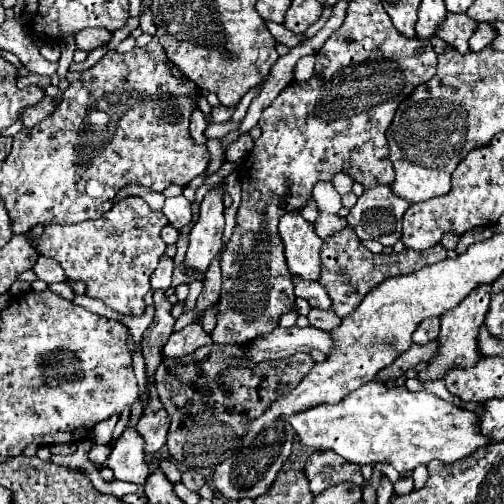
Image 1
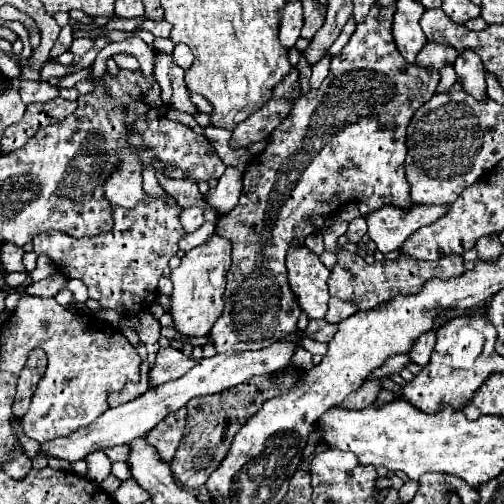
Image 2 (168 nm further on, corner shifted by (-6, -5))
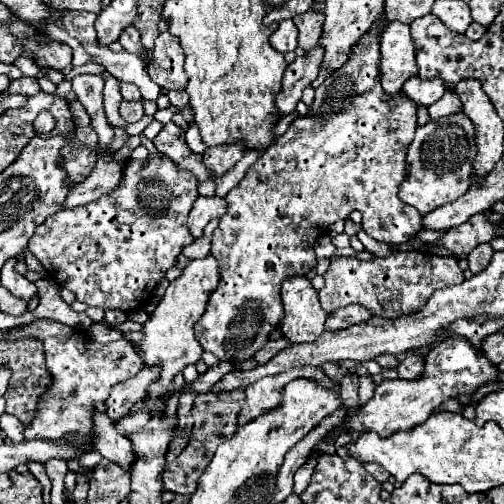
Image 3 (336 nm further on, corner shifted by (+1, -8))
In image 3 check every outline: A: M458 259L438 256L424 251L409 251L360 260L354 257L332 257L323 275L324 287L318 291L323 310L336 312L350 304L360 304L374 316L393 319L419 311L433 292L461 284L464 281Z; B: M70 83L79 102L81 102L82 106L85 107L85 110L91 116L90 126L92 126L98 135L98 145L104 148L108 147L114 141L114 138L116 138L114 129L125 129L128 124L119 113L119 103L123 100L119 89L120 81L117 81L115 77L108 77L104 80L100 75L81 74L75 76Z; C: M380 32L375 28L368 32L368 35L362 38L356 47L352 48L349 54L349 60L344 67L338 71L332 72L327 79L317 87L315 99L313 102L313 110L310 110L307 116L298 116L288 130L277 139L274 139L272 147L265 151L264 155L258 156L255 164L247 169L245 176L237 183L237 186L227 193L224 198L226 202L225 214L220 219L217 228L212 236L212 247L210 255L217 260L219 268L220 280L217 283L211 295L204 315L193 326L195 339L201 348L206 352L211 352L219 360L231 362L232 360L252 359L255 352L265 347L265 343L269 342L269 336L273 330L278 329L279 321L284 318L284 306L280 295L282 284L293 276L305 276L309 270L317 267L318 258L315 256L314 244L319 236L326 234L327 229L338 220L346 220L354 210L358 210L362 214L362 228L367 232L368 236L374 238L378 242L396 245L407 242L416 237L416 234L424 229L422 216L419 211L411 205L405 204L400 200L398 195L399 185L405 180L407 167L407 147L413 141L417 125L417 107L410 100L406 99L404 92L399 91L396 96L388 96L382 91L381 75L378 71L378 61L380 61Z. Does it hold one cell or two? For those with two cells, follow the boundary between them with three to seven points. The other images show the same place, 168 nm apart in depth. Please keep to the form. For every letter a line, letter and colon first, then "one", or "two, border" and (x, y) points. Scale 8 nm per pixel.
A: one
B: two, border (105, 80), (102, 88), (103, 113), (108, 125), (113, 129)
C: one

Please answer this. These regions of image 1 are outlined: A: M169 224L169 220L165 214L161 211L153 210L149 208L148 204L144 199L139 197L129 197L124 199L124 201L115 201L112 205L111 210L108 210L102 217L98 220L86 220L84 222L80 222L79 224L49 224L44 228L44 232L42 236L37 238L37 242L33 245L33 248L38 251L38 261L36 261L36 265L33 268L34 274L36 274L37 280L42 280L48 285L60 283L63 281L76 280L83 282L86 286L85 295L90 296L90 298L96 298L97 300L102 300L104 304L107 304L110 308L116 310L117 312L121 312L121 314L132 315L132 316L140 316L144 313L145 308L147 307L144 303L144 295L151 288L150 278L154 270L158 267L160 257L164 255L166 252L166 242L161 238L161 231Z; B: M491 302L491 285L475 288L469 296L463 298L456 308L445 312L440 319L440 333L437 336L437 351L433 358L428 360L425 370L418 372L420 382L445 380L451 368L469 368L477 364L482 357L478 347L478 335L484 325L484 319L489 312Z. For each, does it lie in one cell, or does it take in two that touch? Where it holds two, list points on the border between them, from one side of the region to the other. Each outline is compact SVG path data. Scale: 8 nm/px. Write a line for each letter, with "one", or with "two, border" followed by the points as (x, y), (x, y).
A: two, border (39, 255), (51, 257), (62, 269), (67, 280)
B: one

